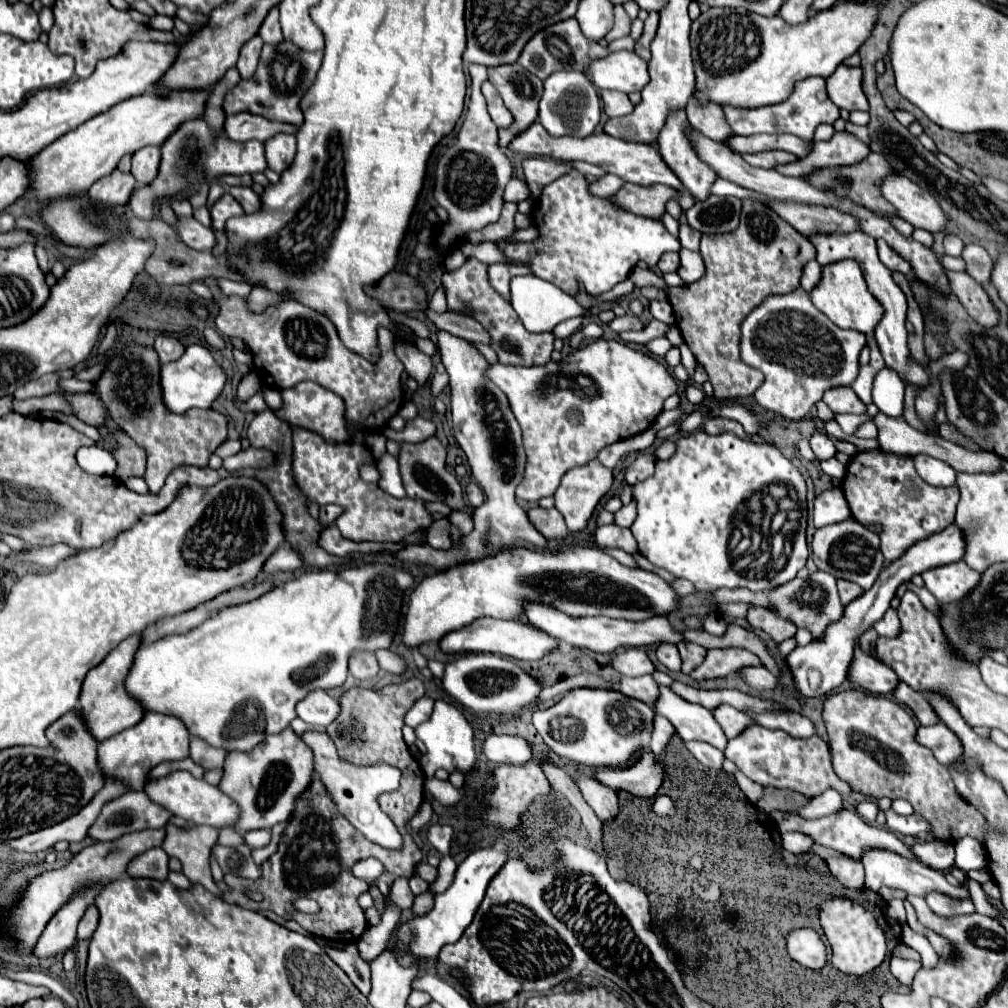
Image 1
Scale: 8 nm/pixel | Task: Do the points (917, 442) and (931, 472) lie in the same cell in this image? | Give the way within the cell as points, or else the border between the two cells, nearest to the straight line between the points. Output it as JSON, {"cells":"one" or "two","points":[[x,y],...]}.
{"cells":"two","points":[[915,456],[919,454],[931,455],[936,459],[941,459],[943,462],[949,463],[957,472]]}

